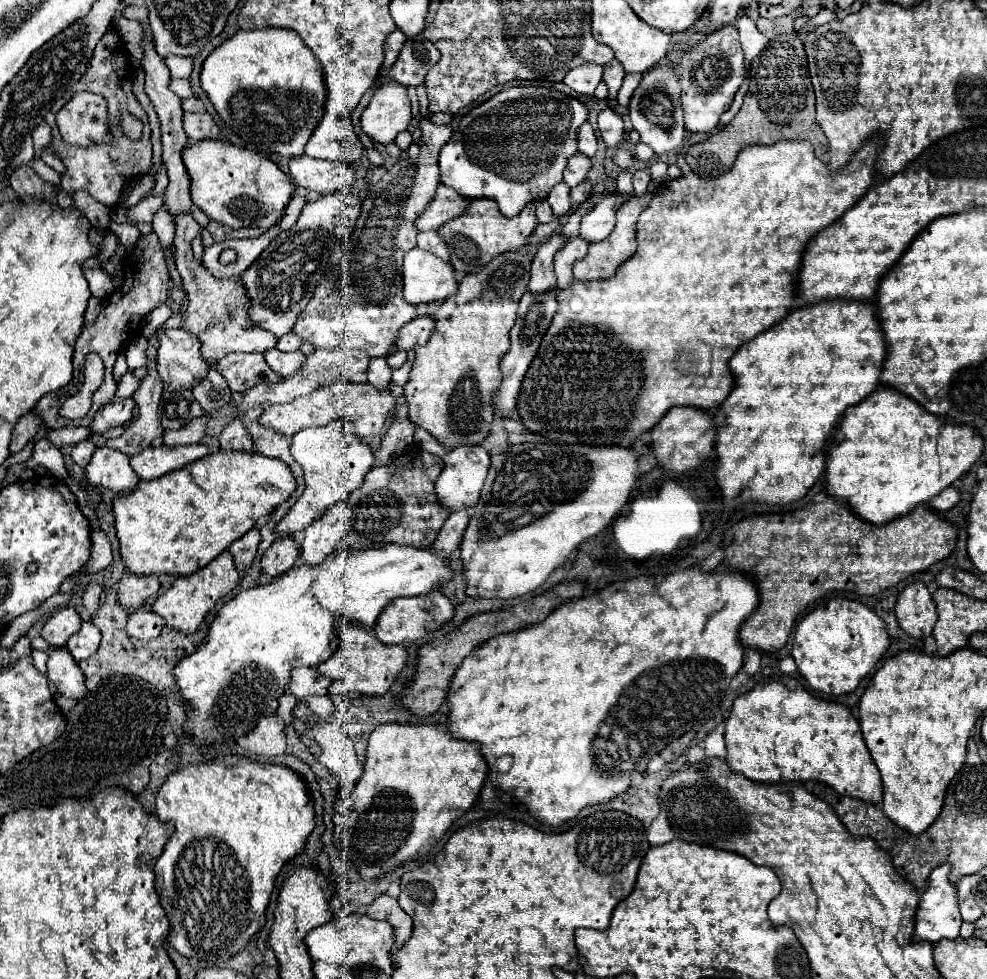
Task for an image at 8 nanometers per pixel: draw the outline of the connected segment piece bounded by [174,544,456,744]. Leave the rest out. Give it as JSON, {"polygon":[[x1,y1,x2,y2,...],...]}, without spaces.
{"polygon":[[380,544,370,546,362,552,352,550,350,556,330,554,322,564,302,564,288,570,284,576,276,576,276,580,270,580,268,584,258,584,254,588,242,590,216,614,208,630,206,644,198,646,192,656,176,664,174,676,180,686,180,694,192,708,184,724,186,732,204,744,222,742,224,738,236,738,250,732,262,716,276,712,278,698,290,680,292,668,318,666,337,650,339,618,344,616,346,620,356,622,366,632,372,632,380,612,388,606,390,600,396,600,400,596,428,594,432,586,440,586,454,574,456,570,450,568,450,560,436,554,436,550,432,550,430,546,412,548,406,544]]}

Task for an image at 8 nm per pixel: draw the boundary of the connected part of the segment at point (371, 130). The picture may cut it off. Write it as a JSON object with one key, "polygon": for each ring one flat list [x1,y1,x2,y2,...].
{"polygon":[[382,84,376,88,370,104,362,112,360,124,362,130,376,142,386,144,396,138,398,132,406,130,412,114,410,114,410,98,408,88,402,84]]}

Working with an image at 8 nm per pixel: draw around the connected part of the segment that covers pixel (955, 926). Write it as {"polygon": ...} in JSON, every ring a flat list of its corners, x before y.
{"polygon":[[942,864,930,874,928,890,922,894,916,912,916,938,938,942,942,938,956,940,960,936,962,916,958,910,956,886,950,882,950,864]]}

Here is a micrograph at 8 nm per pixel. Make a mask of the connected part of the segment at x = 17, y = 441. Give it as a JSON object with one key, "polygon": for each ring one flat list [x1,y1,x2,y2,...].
{"polygon":[[32,412,24,414,24,416,16,422,16,426,14,426,14,430,12,430,10,452,12,452,12,454,20,452,20,450,36,436,38,428,40,428,40,418,38,418,36,414,32,414]]}

